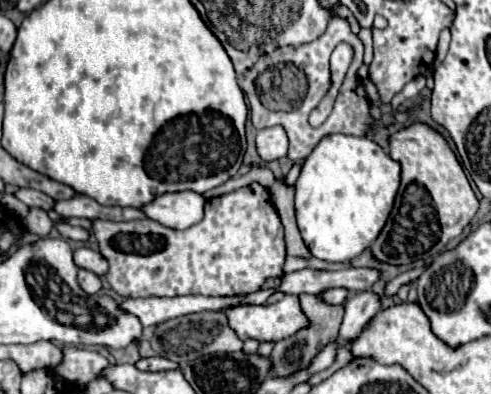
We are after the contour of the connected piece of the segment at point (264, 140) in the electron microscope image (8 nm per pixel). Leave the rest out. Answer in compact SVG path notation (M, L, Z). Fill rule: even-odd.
M281 126L263 128L257 132L257 154L263 162L279 160L287 154L287 134Z

